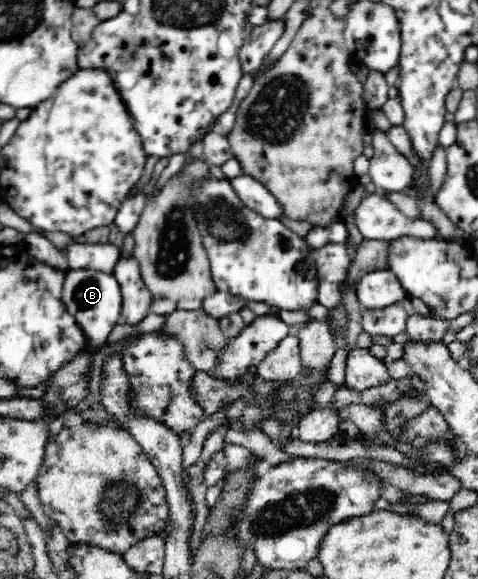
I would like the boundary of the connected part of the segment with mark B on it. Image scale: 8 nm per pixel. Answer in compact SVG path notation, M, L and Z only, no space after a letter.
M69 269L64 280L62 301L88 340L107 345L108 336L121 320L122 296L116 278L98 270Z

